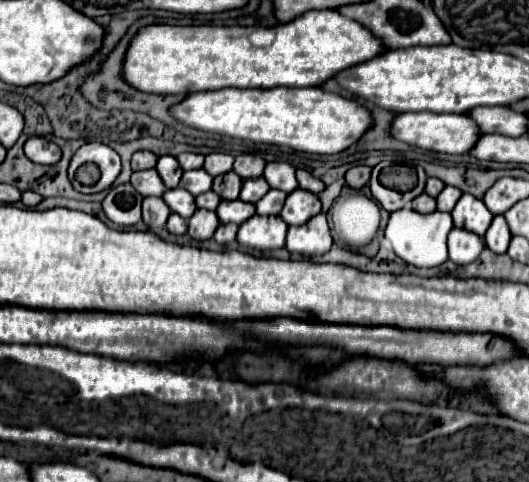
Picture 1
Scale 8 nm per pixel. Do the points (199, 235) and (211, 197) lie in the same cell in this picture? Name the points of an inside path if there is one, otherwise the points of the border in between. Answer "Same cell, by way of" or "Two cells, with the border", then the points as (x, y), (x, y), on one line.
Two cells, with the border (197, 208), (208, 209), (208, 211), (216, 212)

